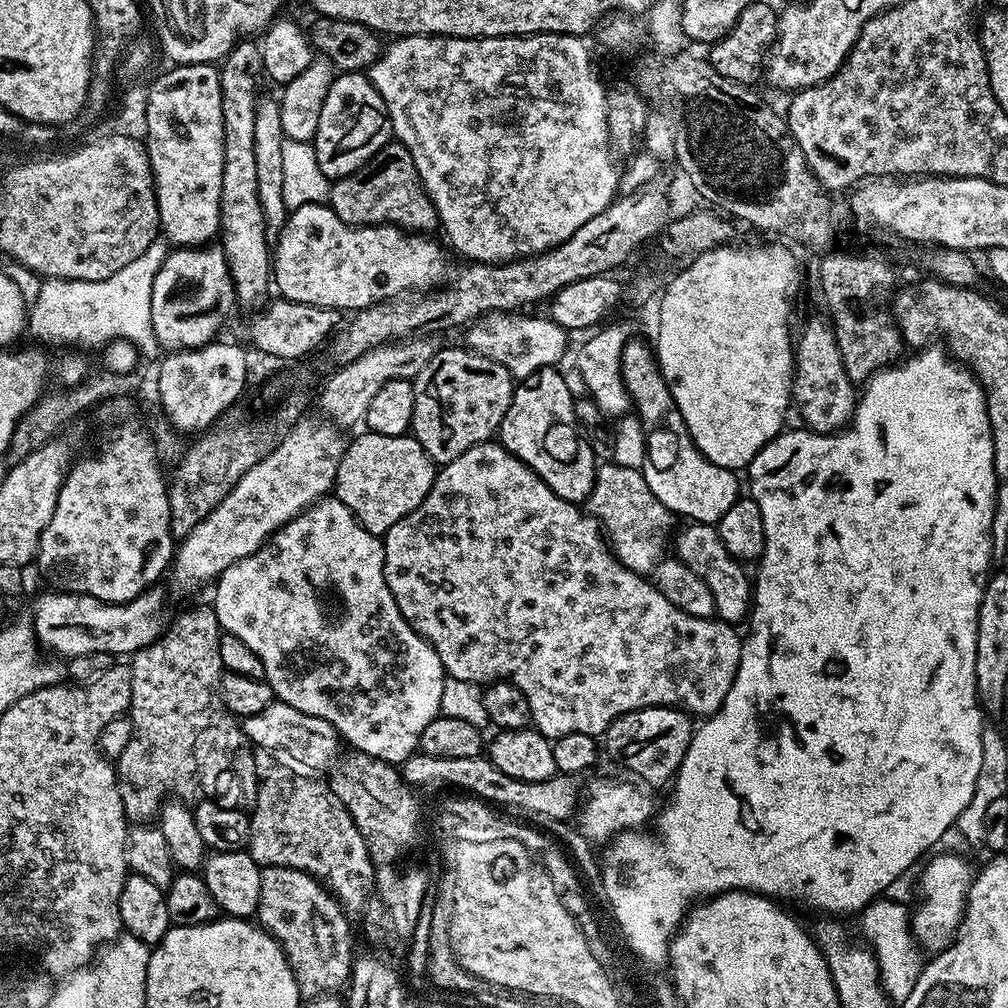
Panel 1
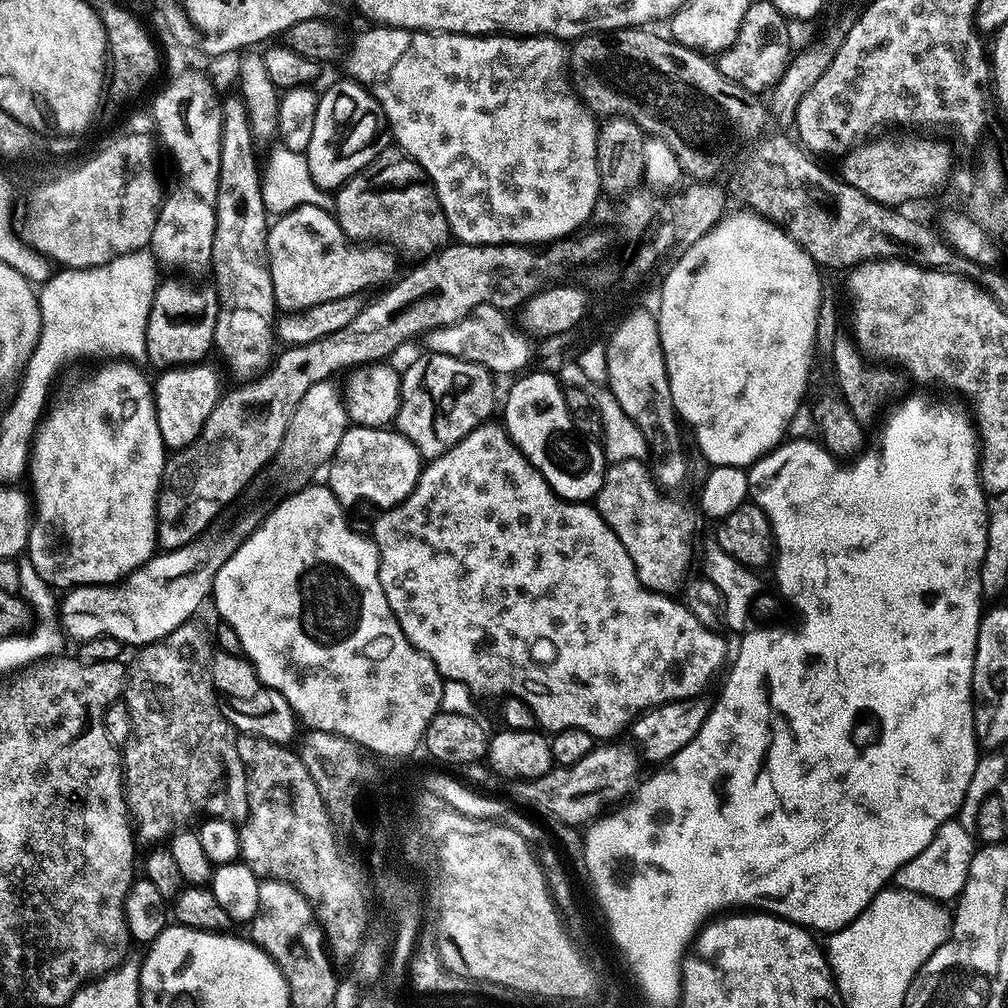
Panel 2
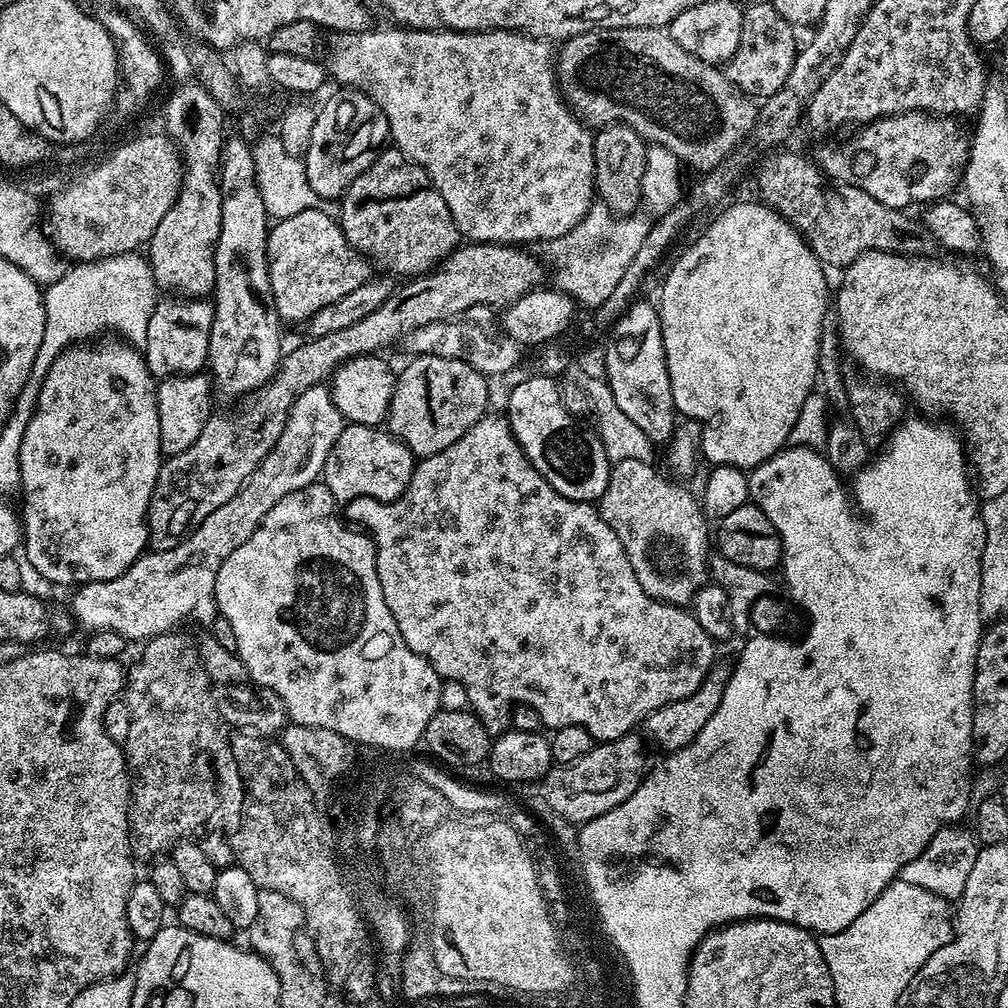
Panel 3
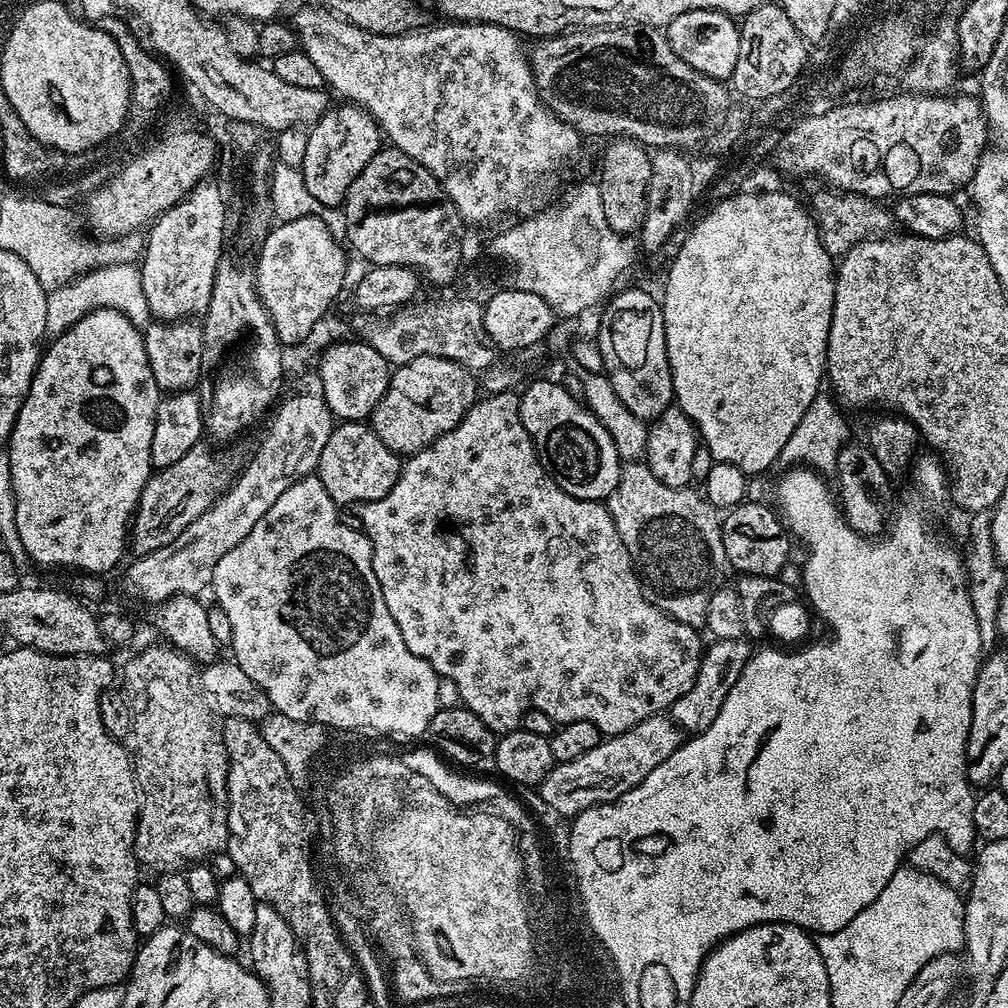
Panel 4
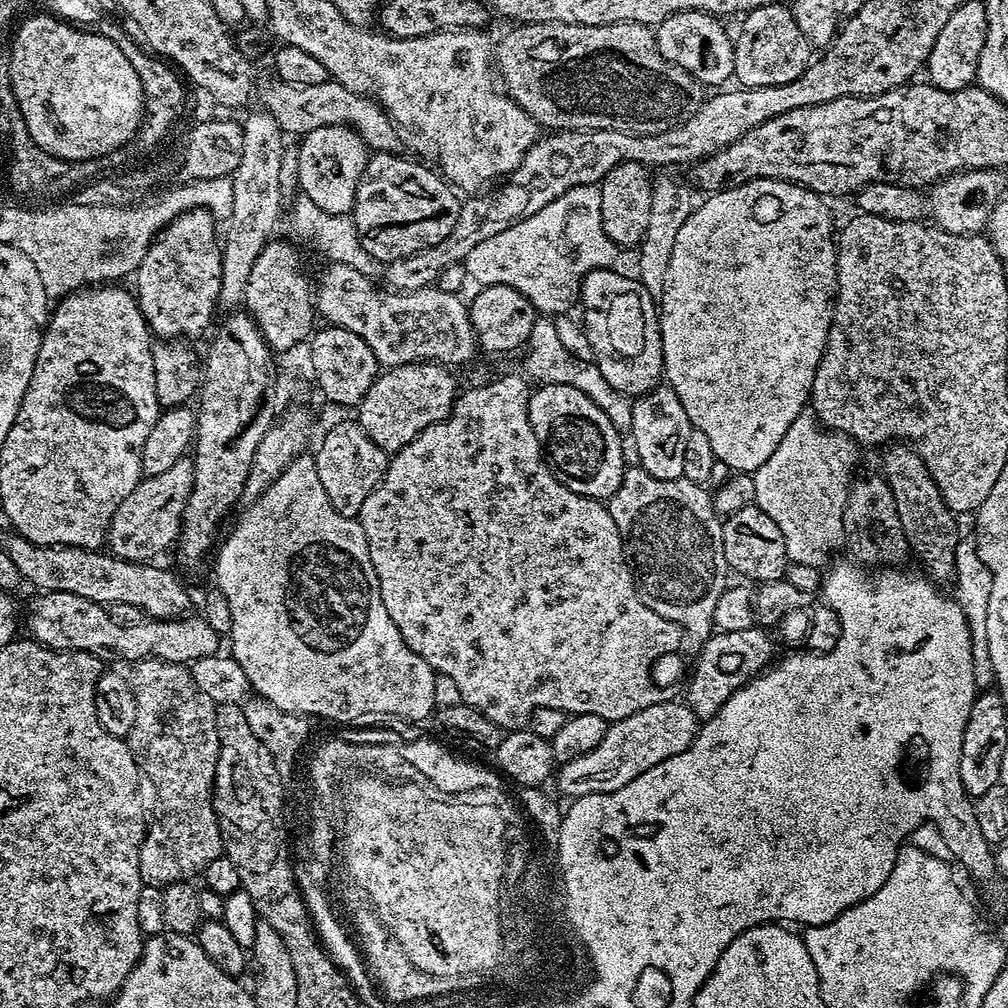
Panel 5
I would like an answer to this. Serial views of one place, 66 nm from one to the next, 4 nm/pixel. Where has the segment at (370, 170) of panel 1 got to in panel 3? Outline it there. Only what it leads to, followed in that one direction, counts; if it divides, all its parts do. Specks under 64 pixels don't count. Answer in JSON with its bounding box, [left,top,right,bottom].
[338,150,462,272]

